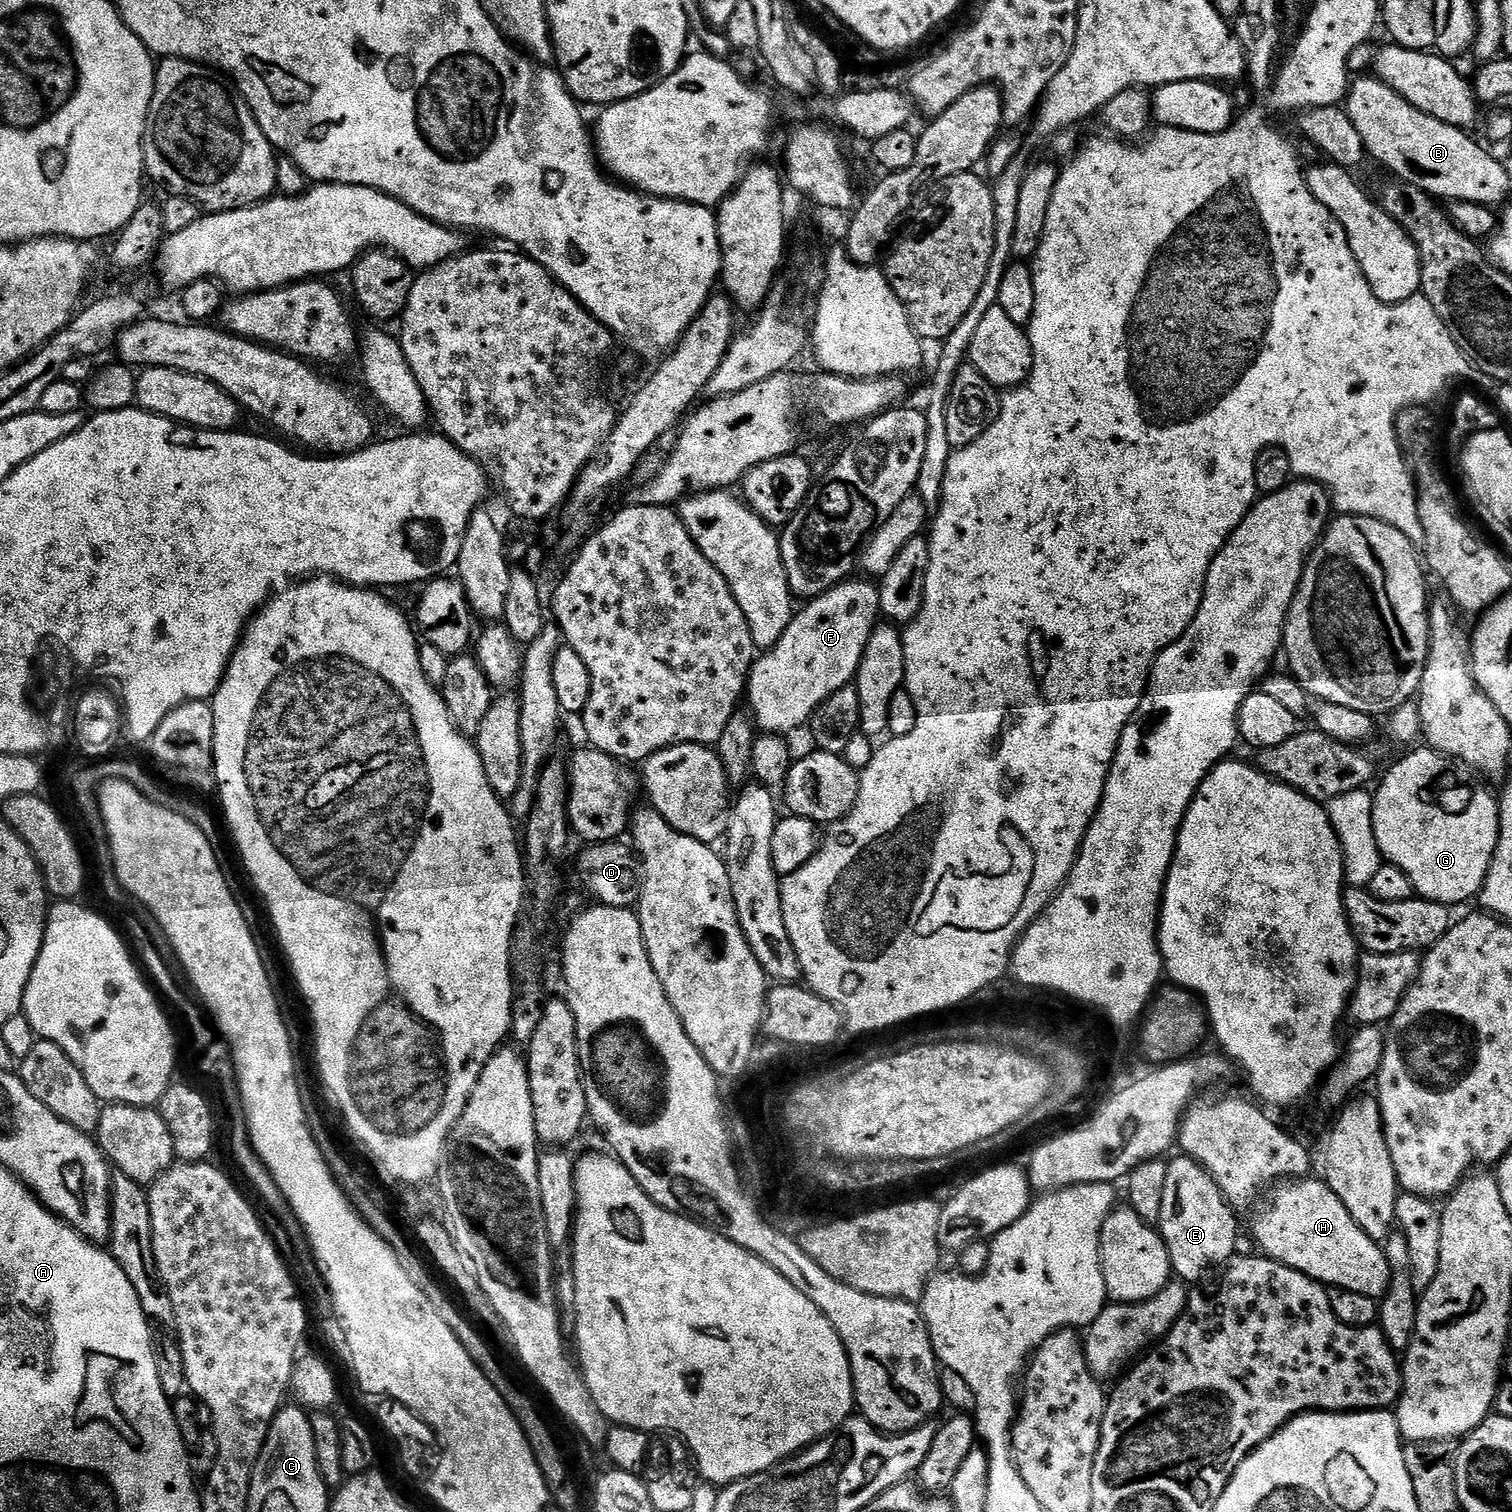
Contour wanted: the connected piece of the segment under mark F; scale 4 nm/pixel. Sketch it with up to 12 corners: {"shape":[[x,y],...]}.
{"shape":[[849,578],[809,599],[753,663],[761,733],[805,727],[855,681],[881,619]]}

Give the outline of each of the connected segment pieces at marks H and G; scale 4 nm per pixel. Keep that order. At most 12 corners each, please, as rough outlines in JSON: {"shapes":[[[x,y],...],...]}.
{"shapes":[[[1323,1179],[1281,1183],[1252,1236],[1329,1289],[1383,1297],[1383,1247]],[[1420,746],[1372,801],[1380,855],[1419,899],[1479,897],[1500,805]]]}

